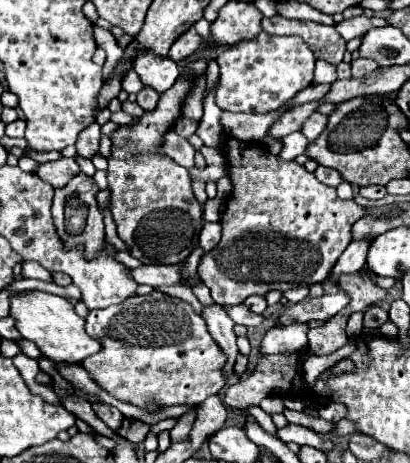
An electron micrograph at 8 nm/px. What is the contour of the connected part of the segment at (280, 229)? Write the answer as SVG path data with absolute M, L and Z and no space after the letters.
M228 138L224 152L234 188L220 220L222 240L214 250L204 252L198 264L198 276L210 288L212 300L236 306L248 296L278 290L278 278L282 292L324 282L352 240L352 224L366 210L354 200L338 198L336 188L318 182L304 166L270 156L260 144Z

